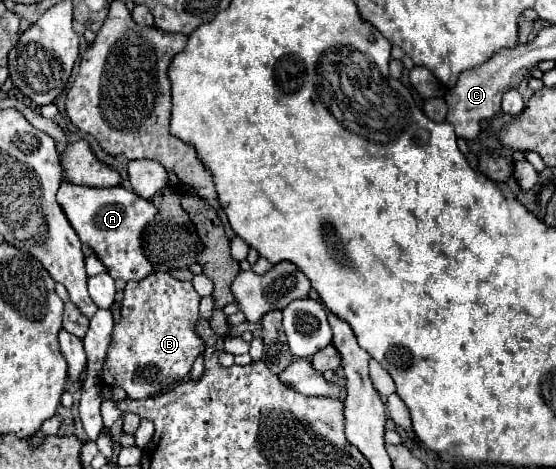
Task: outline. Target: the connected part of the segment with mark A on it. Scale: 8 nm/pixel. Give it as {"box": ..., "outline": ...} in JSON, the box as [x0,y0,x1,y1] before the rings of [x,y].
{"box":[57,179,159,281],"outline":[[[63,179],[57,201],[63,207],[69,223],[77,231],[83,245],[89,245],[93,253],[103,261],[113,279],[141,281],[153,267],[143,251],[143,229],[159,213],[155,205],[125,187],[83,187]]]}

